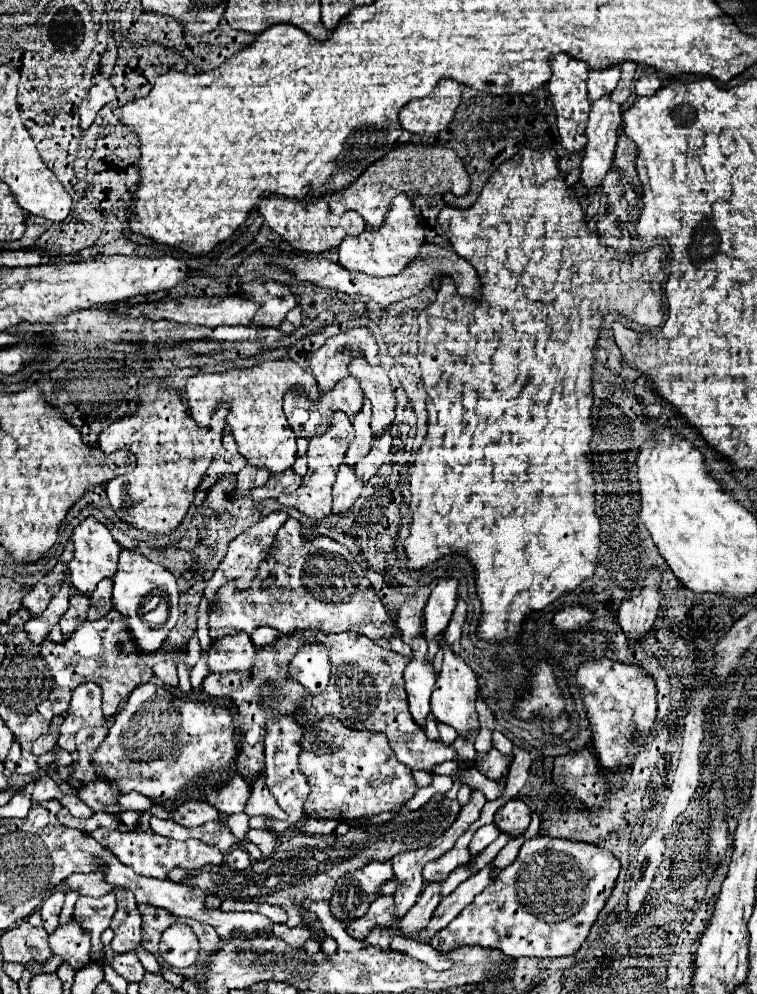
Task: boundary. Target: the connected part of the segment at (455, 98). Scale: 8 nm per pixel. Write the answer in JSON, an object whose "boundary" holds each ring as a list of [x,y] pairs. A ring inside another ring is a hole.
{"boundary":[[[443,79],[429,98],[411,100],[399,112],[399,122],[405,130],[419,136],[433,136],[445,130],[461,101],[461,84]]]}

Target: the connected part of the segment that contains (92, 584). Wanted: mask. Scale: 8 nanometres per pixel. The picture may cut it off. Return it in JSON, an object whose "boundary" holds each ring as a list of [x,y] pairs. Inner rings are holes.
{"boundary":[[[95,516],[85,518],[75,528],[73,542],[75,542],[75,558],[69,562],[69,578],[71,578],[71,584],[81,594],[91,596],[103,578],[113,578],[113,574],[117,572],[117,560],[119,560],[121,546],[111,538],[111,532],[99,520],[95,520]]]}

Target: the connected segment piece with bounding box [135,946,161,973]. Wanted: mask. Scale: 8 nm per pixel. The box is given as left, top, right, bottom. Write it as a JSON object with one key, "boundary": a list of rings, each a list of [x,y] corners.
{"boundary":[[[138,946],[135,949],[135,953],[137,954],[146,971],[155,973],[161,972],[161,967],[159,966],[153,954],[146,951],[142,946]]]}

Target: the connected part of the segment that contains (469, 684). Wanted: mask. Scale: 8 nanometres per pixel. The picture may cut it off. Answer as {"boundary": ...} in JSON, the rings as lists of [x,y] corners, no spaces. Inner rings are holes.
{"boundary":[[[443,634],[437,638],[445,658],[443,658],[443,668],[441,668],[441,676],[437,678],[437,686],[433,690],[431,696],[431,708],[433,708],[433,718],[441,724],[447,724],[451,728],[457,730],[459,736],[467,736],[471,730],[479,728],[479,718],[475,712],[475,700],[477,700],[477,678],[473,674],[473,670],[463,662],[461,656],[455,656],[453,652],[449,652],[449,648],[445,648],[445,638]]]}

